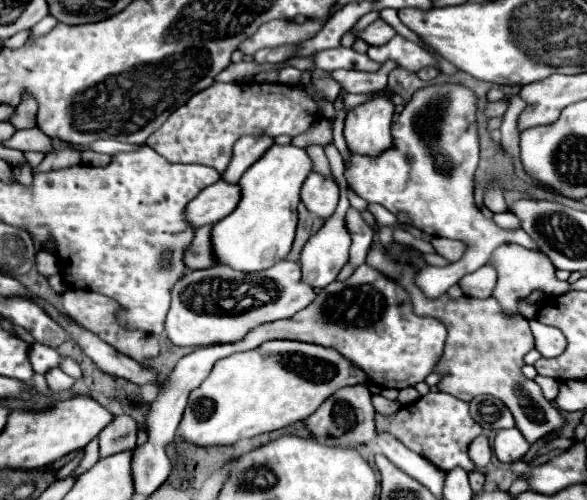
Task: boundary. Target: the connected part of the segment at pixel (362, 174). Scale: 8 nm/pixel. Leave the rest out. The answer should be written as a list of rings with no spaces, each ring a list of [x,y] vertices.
[[[436,83],[426,85],[418,89],[412,99],[406,103],[404,111],[398,117],[398,125],[392,125],[392,139],[394,147],[382,153],[380,159],[372,157],[360,157],[352,155],[350,165],[346,165],[346,181],[348,185],[368,203],[380,203],[390,213],[396,215],[400,223],[410,223],[424,233],[430,233],[434,237],[448,237],[448,239],[460,239],[468,245],[464,257],[458,263],[452,263],[448,267],[428,265],[420,270],[416,283],[424,289],[428,297],[440,297],[446,293],[454,283],[460,281],[460,277],[474,273],[480,269],[492,255],[492,251],[504,243],[518,243],[534,251],[542,251],[522,229],[518,231],[502,231],[494,221],[486,219],[476,203],[474,203],[474,171],[478,167],[478,153],[480,153],[480,139],[478,139],[478,121],[476,115],[480,111],[476,93],[462,85],[462,83]]]

